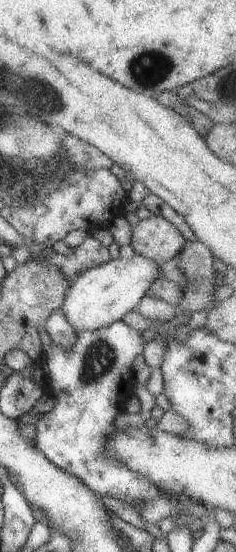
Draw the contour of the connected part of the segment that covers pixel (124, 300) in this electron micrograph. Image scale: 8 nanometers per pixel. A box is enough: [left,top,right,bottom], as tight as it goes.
[61,254,162,331]

